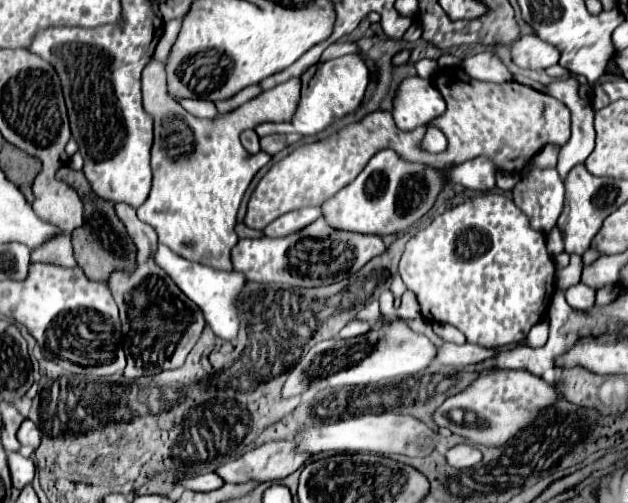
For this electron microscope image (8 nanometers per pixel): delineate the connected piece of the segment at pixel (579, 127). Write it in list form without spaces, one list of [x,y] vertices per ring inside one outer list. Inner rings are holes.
[[[573,75],[547,84],[547,94],[561,100],[571,110],[571,138],[565,146],[561,146],[555,166],[561,178],[565,178],[573,166],[585,162],[595,146],[593,108],[589,100],[583,100],[577,92],[573,92],[578,88],[579,84]]]

